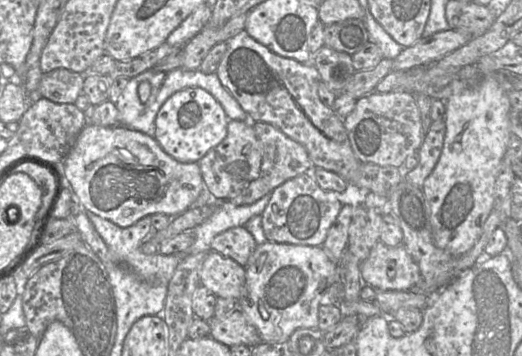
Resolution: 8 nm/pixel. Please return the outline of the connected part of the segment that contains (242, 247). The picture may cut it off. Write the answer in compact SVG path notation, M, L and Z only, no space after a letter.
M244 226L230 228L218 234L210 245L212 251L222 253L242 266L247 264L256 247L254 237Z

